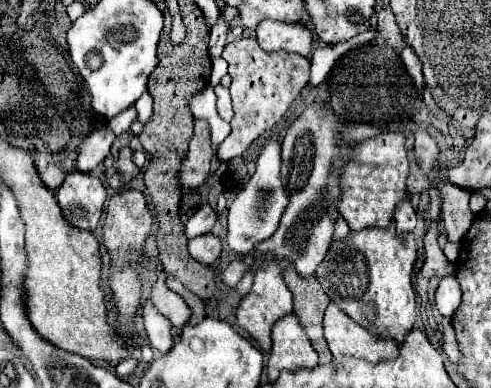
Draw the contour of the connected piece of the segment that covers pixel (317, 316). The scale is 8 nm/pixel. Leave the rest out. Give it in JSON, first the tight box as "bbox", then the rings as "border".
{"bbox":[285,264,333,364],"border":[[[293,264],[285,266],[285,284],[293,294],[293,312],[297,314],[299,322],[303,324],[313,348],[319,354],[319,362],[321,364],[329,364],[333,360],[333,356],[329,354],[327,342],[323,338],[323,312],[329,304],[329,296],[321,290],[319,282],[315,276],[309,278],[301,278],[301,274],[297,274],[297,270],[293,268]]]}

